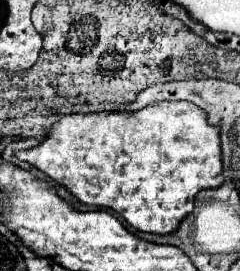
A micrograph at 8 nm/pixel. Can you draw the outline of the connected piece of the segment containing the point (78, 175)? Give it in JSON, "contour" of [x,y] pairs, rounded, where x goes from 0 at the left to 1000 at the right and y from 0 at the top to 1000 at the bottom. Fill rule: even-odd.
{"contour":[[[667,373],[567,417],[275,424],[217,469],[158,542],[75,557],[67,579],[267,683],[350,756],[467,771],[558,845],[650,867],[708,867],[742,845],[758,808],[808,771],[808,727],[825,705],[892,697],[933,675],[917,469],[875,461],[867,424],[783,373]]]}

